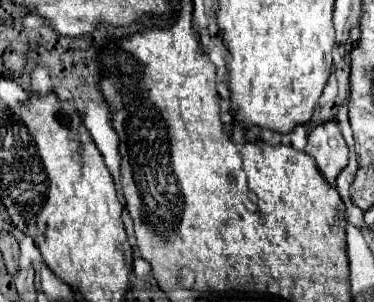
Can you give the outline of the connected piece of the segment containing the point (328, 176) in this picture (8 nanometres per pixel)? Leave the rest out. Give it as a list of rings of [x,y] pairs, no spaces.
[[[327,120],[311,126],[305,152],[315,158],[319,172],[331,186],[335,186],[335,178],[347,166],[347,154],[349,154],[339,122]]]

